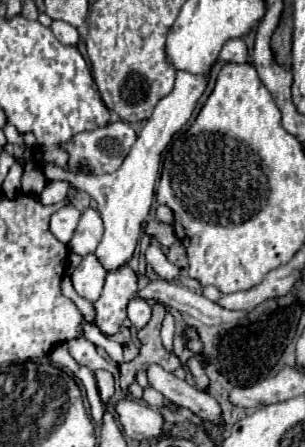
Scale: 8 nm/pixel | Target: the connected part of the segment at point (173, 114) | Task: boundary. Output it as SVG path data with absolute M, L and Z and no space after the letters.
M184 70L176 72L176 82L174 82L174 90L164 96L152 116L146 120L142 132L138 134L134 146L130 148L128 156L124 158L122 166L112 172L112 174L102 174L102 176L94 176L94 174L72 174L66 172L64 168L56 166L54 162L46 162L42 160L40 152L34 146L24 146L24 160L26 162L40 162L44 168L44 176L50 182L56 180L68 180L72 186L76 186L78 190L88 192L96 202L98 202L98 212L104 220L104 238L96 250L96 258L102 262L102 266L112 272L118 266L126 264L136 248L136 242L140 238L140 230L142 230L142 222L146 220L150 206L152 206L152 198L154 198L154 186L156 180L160 178L160 156L164 152L164 148L170 144L172 136L190 120L200 96L204 94L208 86L208 74L190 74Z

